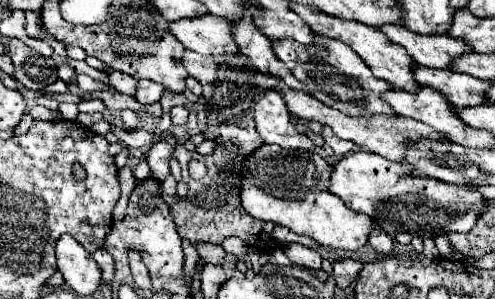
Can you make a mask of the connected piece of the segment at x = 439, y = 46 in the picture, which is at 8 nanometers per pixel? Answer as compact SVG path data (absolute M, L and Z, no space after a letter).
M388 24L380 28L394 44L400 44L406 48L406 52L412 56L416 64L422 64L426 68L448 68L448 64L464 54L470 52L470 48L452 38L452 36L432 36L432 34L416 34L406 30L400 24Z

